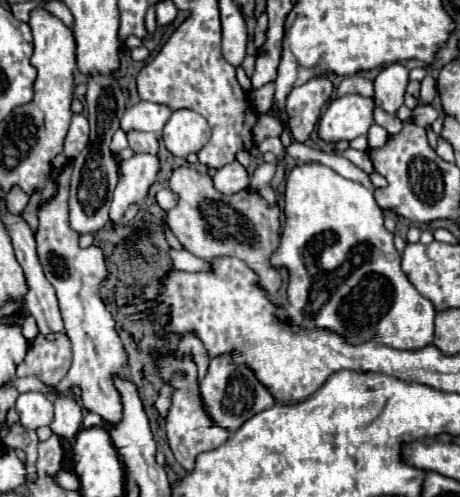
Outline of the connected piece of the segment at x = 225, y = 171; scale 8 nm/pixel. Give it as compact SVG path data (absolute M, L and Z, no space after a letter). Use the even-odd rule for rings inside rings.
M235 161L235 163L229 163L221 169L217 169L217 173L213 175L213 183L215 183L217 191L233 195L233 193L239 193L249 187L249 177L247 177L245 167L239 161Z

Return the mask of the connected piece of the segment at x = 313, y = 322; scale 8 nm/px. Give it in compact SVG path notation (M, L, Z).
M305 163L305 165L297 165L289 171L287 181L285 181L285 227L281 233L281 241L277 251L273 251L273 255L269 257L271 267L281 269L285 267L289 271L289 283L287 283L287 299L281 303L281 309L285 311L285 315L289 317L289 321L293 325L297 325L299 329L325 329L331 331L339 337L343 337L347 343L363 343L363 341L375 341L375 343L383 343L387 347L395 347L395 349L405 349L405 351L415 351L415 349L423 349L433 341L433 319L435 319L435 309L431 305L429 299L425 299L405 277L405 273L401 271L401 257L399 251L393 245L393 233L389 233L383 227L383 211L377 205L373 191L369 191L367 187L363 187L361 183L349 181L345 177L341 177L339 173L335 173L331 167L321 165L321 163Z

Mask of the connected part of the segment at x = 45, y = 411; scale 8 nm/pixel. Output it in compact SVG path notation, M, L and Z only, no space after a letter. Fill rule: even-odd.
M31 391L21 393L15 409L19 413L19 421L27 429L39 429L43 425L51 425L53 421L53 403L45 393Z

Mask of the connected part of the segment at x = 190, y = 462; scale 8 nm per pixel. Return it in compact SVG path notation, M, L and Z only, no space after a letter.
M175 353L173 355L158 356L155 359L155 365L157 365L157 371L159 371L161 381L173 387L171 407L169 407L167 419L165 419L167 421L165 423L165 427L167 427L167 439L169 439L171 451L173 451L175 459L187 471L193 471L197 455L221 447L229 439L231 433L229 433L229 429L215 425L213 419L211 419L211 415L207 413L207 409L203 405L203 399L201 399L201 391L199 391L197 365L195 365L195 361L193 361L191 355L187 355L183 359L177 357Z

